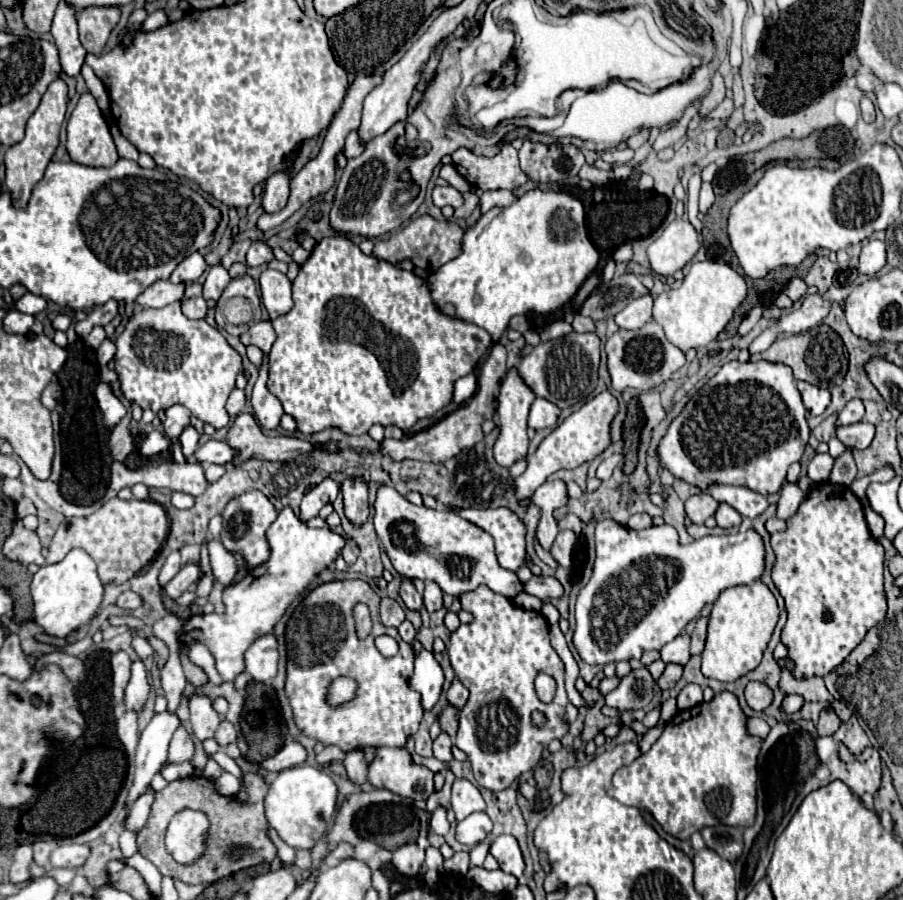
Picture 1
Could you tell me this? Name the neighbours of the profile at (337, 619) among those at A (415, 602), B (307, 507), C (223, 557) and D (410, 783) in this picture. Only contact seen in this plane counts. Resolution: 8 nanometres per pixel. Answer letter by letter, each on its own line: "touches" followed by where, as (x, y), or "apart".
A: apart
B: apart
C: apart
D: touches (391, 746)

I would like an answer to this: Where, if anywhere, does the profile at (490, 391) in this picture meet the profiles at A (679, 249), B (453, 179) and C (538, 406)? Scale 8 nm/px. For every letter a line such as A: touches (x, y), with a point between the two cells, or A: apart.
A: apart
B: apart
C: apart

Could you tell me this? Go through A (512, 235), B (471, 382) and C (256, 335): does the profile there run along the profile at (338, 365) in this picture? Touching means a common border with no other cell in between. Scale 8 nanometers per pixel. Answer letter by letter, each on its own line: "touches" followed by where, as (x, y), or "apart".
A: touches (476, 325)
B: touches (456, 381)
C: touches (275, 337)

